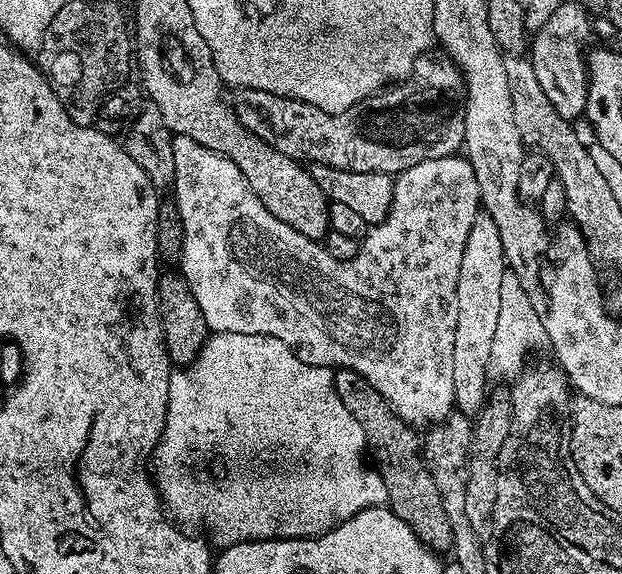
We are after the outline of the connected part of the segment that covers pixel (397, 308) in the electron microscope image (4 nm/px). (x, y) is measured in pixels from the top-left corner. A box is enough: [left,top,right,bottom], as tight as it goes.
[172,134,480,428]

